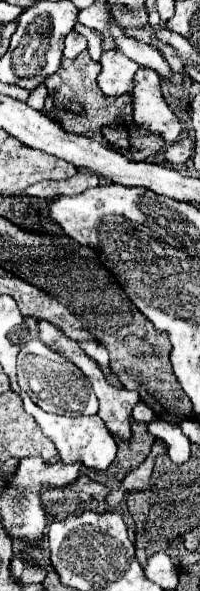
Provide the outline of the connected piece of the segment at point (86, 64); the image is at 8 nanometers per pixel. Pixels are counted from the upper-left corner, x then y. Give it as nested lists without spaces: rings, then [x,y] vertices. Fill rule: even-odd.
[[[82,51],[74,59],[62,59],[62,65],[58,73],[50,75],[44,85],[48,87],[50,97],[54,99],[56,107],[56,121],[60,123],[62,129],[78,135],[86,135],[90,139],[102,141],[106,147],[114,147],[114,151],[124,153],[132,161],[144,161],[146,157],[158,153],[164,147],[164,139],[156,133],[146,133],[144,137],[140,135],[140,127],[134,123],[134,107],[132,107],[132,97],[106,97],[100,87],[98,87],[98,77],[100,73],[100,63],[92,61],[88,51]],[[70,101],[76,101],[84,107],[82,113],[68,111],[66,107]]]

